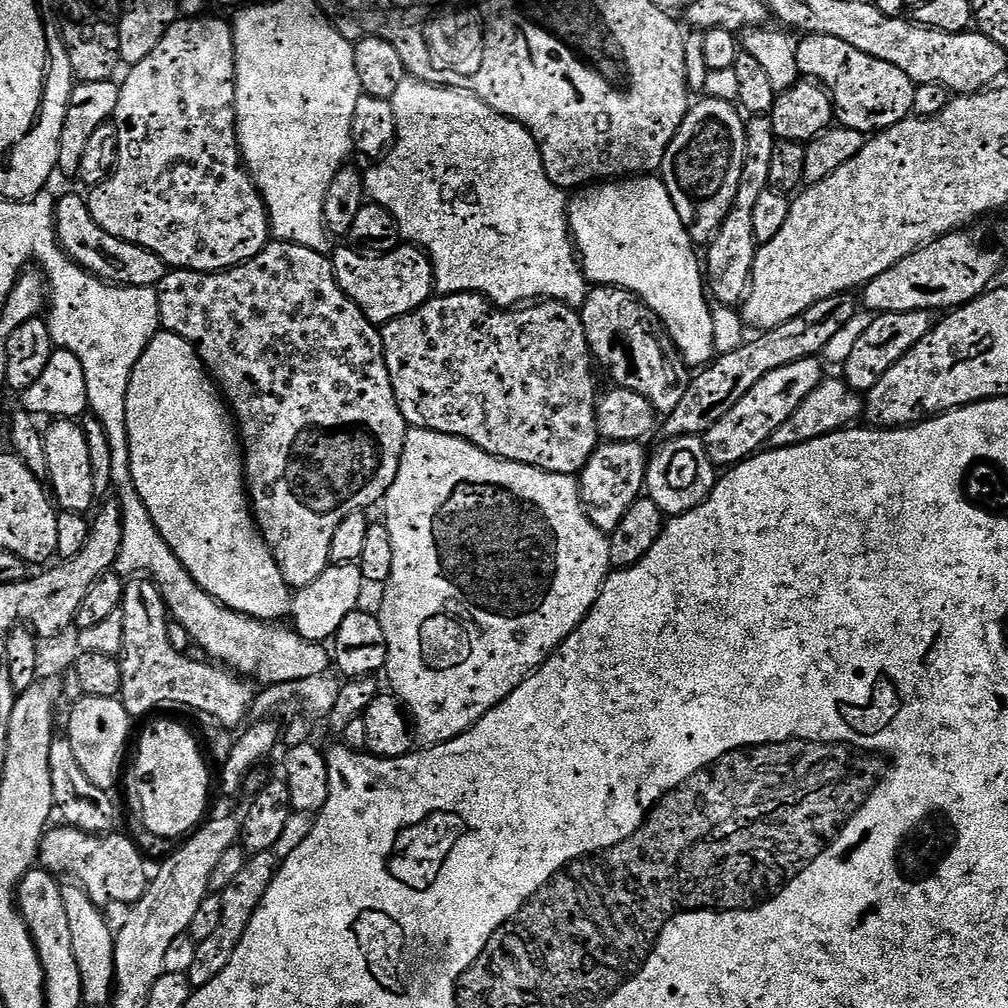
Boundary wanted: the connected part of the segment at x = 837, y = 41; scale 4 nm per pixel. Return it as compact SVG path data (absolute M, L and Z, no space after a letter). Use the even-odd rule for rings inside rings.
M808 34L798 43L798 70L801 77L824 85L832 96L834 116L843 127L865 134L885 132L913 115L916 85L898 66L882 62L882 58L870 58L842 42L842 38L830 38Z

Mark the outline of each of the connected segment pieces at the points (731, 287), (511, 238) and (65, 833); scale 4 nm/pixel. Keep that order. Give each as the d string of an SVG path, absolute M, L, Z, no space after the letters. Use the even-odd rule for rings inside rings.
M771 115L752 116L746 124L746 158L742 166L742 182L738 186L736 201L728 211L728 217L707 245L706 284L720 306L743 305L752 287L752 267L756 258L757 242L754 236L754 206L770 185L770 158L774 155L777 138Z
M405 75L402 86L392 95L394 118L396 119L396 144L388 151L383 160L373 163L372 169L366 172L366 196L371 203L386 206L394 218L398 218L401 237L409 245L421 248L432 262L432 271L435 276L434 288L437 293L449 292L477 292L491 300L498 308L513 309L527 305L529 302L547 302L557 300L560 304L573 306L583 305L590 291L590 281L584 274L584 269L578 259L576 245L568 226L569 197L565 189L559 188L544 169L544 159L536 140L518 122L498 114L486 102L469 92L457 88L444 88L441 84L427 84L425 80Z
M65 824L59 827L51 827L45 833L43 842L40 843L38 862L42 868L55 876L66 874L74 878L75 880L73 881L83 888L87 892L88 897L101 908L106 908L109 902L131 906L145 896L150 883L150 870L148 872L141 852L128 837L118 834L119 832L107 833L105 836L93 834Z

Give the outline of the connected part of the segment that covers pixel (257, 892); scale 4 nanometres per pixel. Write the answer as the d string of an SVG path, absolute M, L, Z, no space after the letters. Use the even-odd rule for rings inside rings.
M275 851L255 853L242 870L242 874L238 874L238 878L234 878L234 882L230 882L227 890L230 899L224 906L222 926L218 926L218 931L213 937L201 940L196 945L194 966L190 966L190 970L186 974L193 989L214 982L214 978L218 978L218 974L222 974L222 970L226 970L226 966L230 962L230 958L234 958L266 890L270 890L274 878L280 873L281 863L281 857L277 856Z

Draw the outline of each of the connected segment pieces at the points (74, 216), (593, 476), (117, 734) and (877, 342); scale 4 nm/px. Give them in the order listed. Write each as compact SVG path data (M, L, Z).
M83 195L64 196L56 200L56 236L60 239L61 246L64 247L64 253L78 267L85 268L90 275L96 276L100 280L111 281L114 277L115 283L121 286L155 288L156 285L162 282L162 278L166 278L166 274L170 271L167 262L158 254L125 240L118 240L114 243L112 236L106 234L106 230L102 230L102 226L98 226L98 222L94 222L94 218L88 212L87 199Z
M604 442L596 449L586 466L578 473L580 499L588 509L588 517L605 534L615 530L622 518L626 518L626 510L641 499L646 488L650 452L640 442Z
M81 695L80 701L68 716L66 735L74 754L86 773L86 778L102 790L111 793L120 780L120 767L124 764L124 751L128 748L128 735L132 732L133 717L124 709L123 700L117 697L90 697Z
M881 312L876 314L869 328L862 333L857 345L854 346L850 358L842 366L842 379L850 385L855 392L866 394L874 386L878 386L878 378L890 370L900 359L926 334L932 330L934 316L931 312Z

